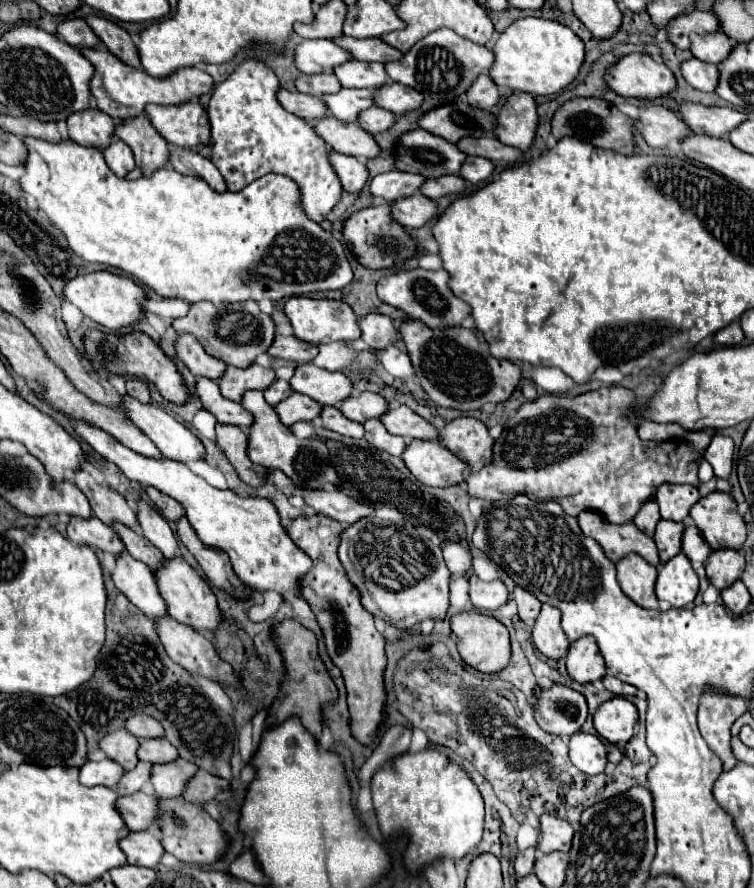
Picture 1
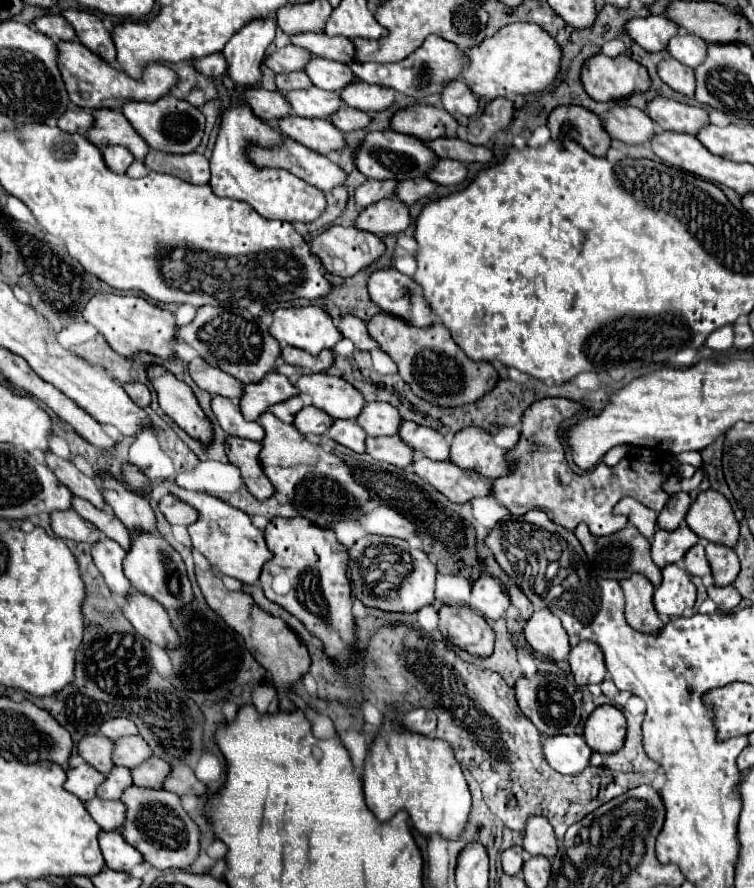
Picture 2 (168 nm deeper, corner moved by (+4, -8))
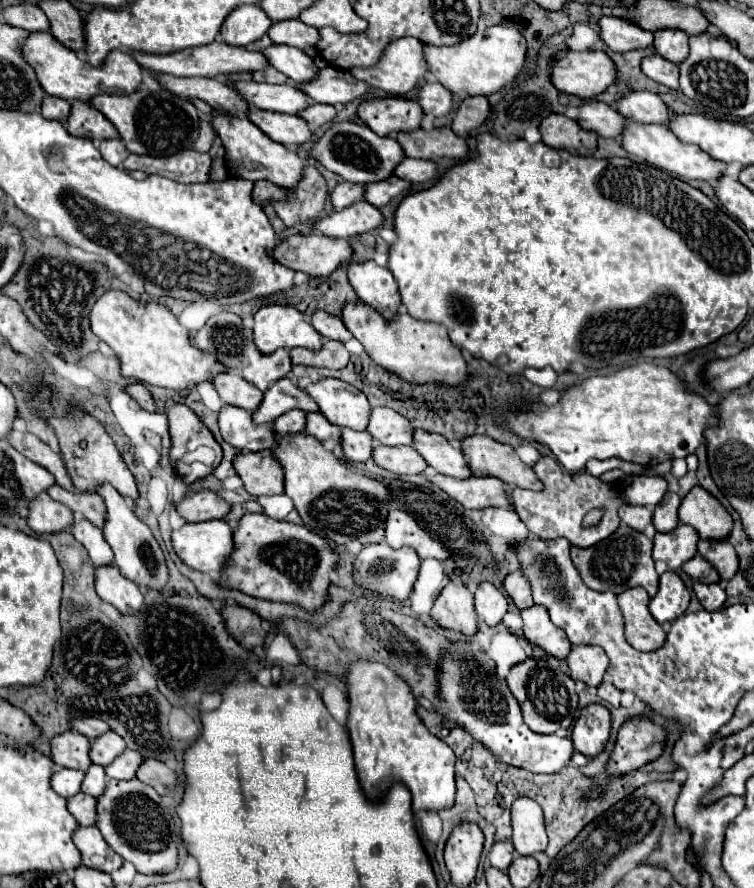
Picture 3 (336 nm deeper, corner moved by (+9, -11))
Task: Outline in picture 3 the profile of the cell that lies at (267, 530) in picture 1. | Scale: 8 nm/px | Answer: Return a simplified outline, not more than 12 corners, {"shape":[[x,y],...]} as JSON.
{"shape":[[223,518],[185,524],[173,548],[191,568],[221,574],[235,552]]}

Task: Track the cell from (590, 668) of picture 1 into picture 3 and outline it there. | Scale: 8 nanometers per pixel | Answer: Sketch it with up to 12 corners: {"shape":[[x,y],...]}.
{"shape":[[573,646],[573,680],[599,686],[609,658],[599,646]]}

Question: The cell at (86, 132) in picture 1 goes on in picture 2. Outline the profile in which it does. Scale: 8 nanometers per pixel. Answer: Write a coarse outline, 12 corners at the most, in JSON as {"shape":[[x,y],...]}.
{"shape":[[68,109],[58,127],[66,133],[86,133],[92,113]]}

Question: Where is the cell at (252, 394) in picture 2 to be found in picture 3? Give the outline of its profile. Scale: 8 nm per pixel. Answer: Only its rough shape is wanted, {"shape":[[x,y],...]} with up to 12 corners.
{"shape":[[281,378],[253,412],[255,424],[273,422],[283,412],[319,410],[301,388]]}

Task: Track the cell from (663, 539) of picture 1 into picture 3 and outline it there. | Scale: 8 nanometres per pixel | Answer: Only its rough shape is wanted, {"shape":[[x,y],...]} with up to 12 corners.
{"shape":[[679,524],[673,532],[657,532],[653,560],[679,570],[697,554],[699,536]]}

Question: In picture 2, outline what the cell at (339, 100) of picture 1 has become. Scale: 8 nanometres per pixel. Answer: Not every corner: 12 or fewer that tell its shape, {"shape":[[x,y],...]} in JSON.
{"shape":[[338,91],[284,93],[294,115],[328,119],[344,107]]}

